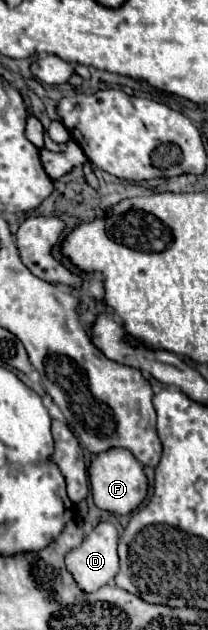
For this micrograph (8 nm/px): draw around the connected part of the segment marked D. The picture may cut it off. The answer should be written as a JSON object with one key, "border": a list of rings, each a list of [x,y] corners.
{"border":[[[98,523],[92,533],[88,533],[82,541],[82,545],[66,555],[68,571],[74,575],[78,587],[86,593],[98,591],[102,585],[112,583],[118,575],[118,531],[112,523]]]}

